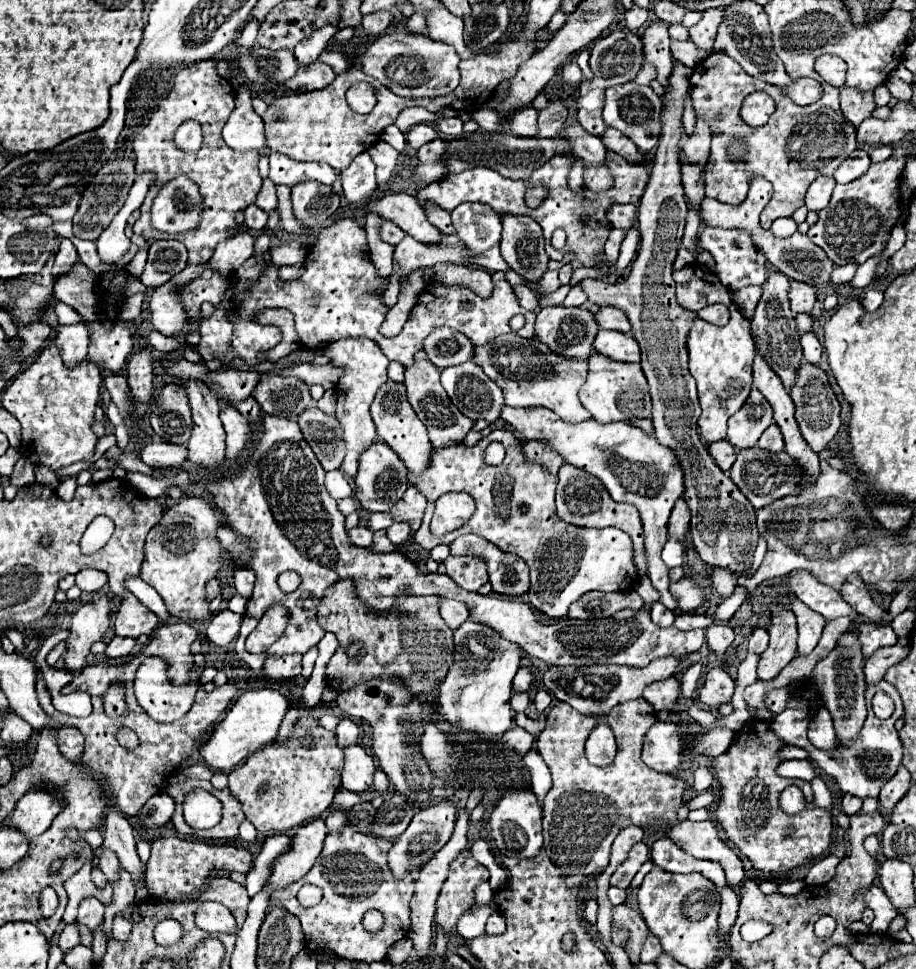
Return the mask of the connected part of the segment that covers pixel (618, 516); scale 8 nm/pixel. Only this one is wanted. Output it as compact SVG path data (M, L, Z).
M564 464L558 472L558 490L556 490L556 508L558 508L558 518L574 524L574 526L584 526L584 528L606 528L614 526L624 530L636 548L636 568L640 578L646 576L646 548L644 548L644 532L642 532L642 522L640 514L632 504L618 504L610 498L608 490L602 486L602 482L584 470L572 468L570 464Z

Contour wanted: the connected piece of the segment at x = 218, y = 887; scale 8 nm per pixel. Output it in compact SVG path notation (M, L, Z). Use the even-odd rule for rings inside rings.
M230 878L210 880L208 888L198 896L198 900L216 900L220 904L226 904L228 910L232 910L238 924L246 920L246 908L250 904L250 896L246 894L246 888L238 882L232 882Z

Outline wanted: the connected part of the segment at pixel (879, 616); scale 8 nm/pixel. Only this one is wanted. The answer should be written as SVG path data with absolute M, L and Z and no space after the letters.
M850 576L842 588L842 598L862 616L874 620L876 624L890 624L890 616L886 610L882 610L870 596L866 584L858 576Z

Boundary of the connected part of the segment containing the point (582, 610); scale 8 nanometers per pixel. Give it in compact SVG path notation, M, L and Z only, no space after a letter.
M636 590L630 592L586 592L580 600L576 600L570 606L568 616L580 618L580 620L596 620L596 618L608 618L614 612L622 608L640 610L644 606L644 600Z

